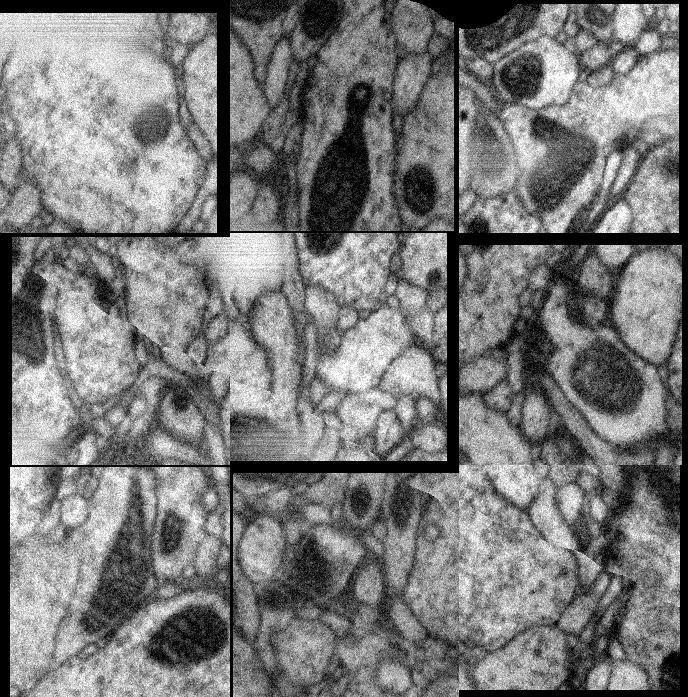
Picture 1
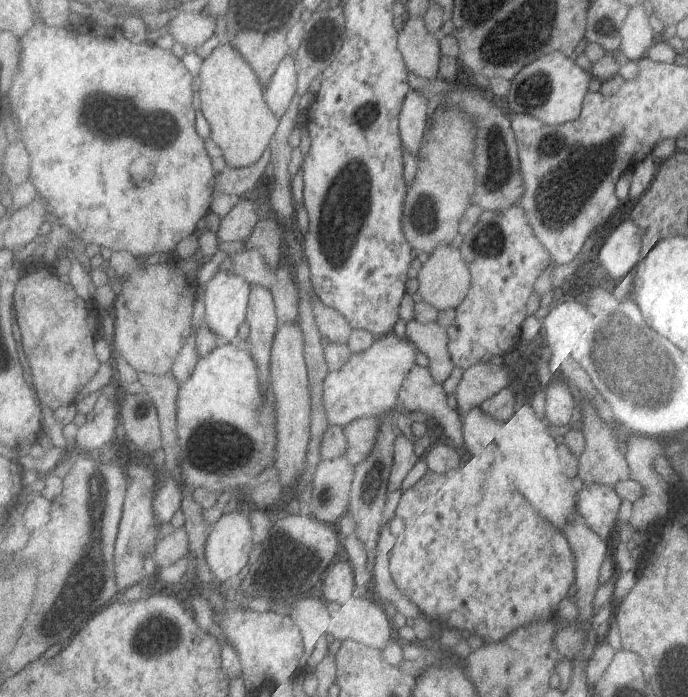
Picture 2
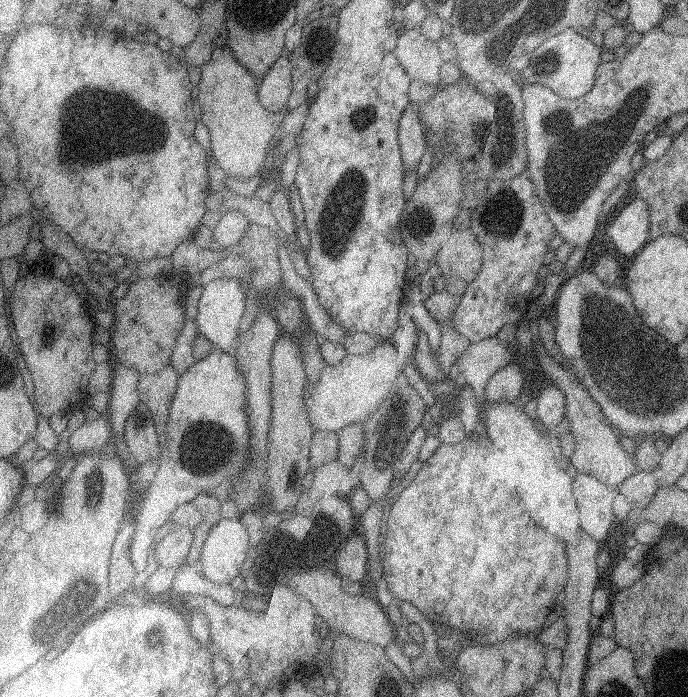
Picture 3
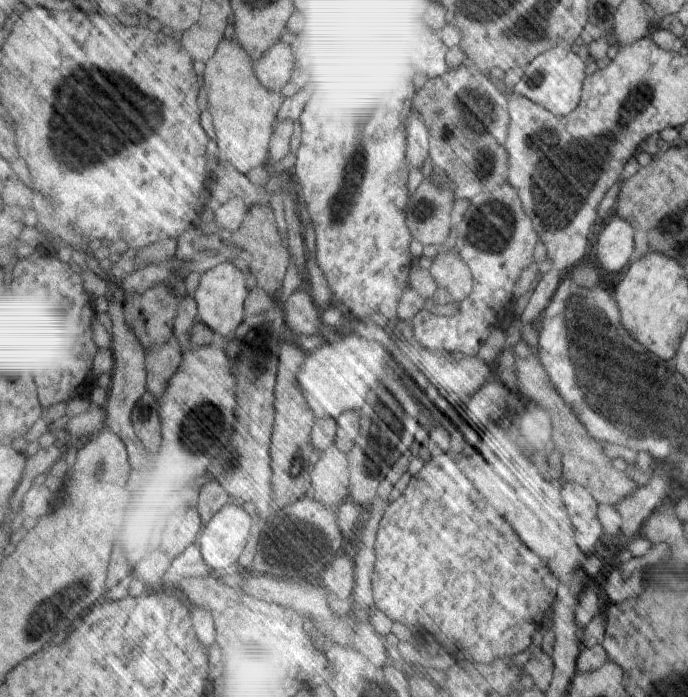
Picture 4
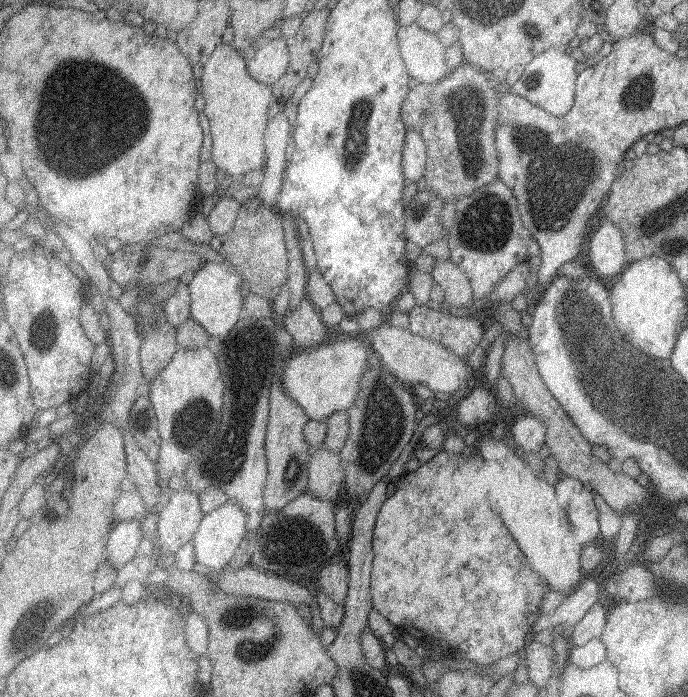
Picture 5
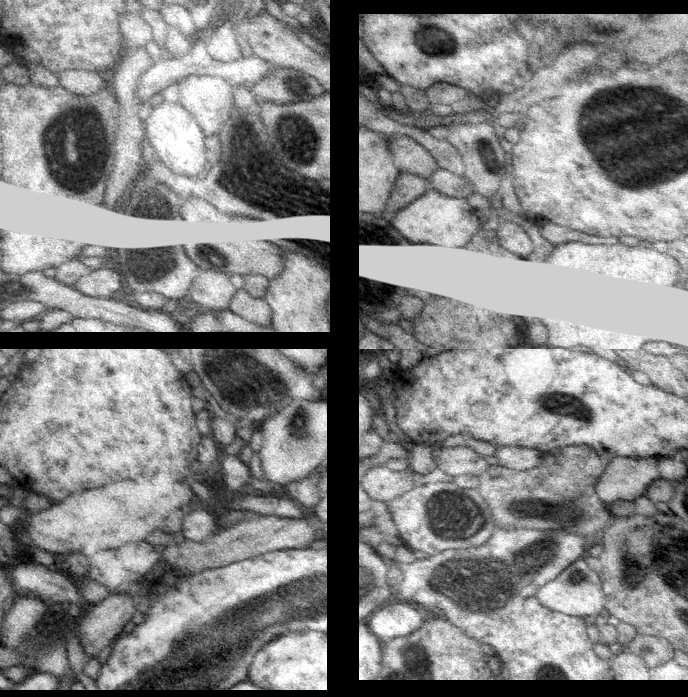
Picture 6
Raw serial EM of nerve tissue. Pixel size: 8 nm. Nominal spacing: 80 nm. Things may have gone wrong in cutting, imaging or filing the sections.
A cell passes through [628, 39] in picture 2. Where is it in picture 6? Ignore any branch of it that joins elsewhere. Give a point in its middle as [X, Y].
[628, 671]

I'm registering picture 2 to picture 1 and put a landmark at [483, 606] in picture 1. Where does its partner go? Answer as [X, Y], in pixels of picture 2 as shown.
[486, 595]

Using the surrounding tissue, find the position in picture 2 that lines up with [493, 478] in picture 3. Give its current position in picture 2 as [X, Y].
[495, 482]

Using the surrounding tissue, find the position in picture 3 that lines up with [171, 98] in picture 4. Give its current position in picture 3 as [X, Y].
[164, 113]

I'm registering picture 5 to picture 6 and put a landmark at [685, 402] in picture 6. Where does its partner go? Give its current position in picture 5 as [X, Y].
[328, 16]

